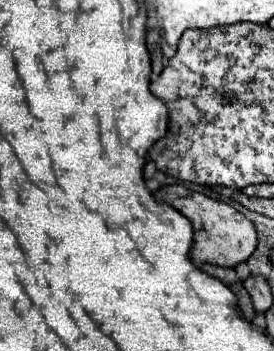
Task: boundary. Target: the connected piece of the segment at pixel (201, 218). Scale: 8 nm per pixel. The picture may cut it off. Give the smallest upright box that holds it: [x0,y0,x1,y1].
[154,184,258,268]

